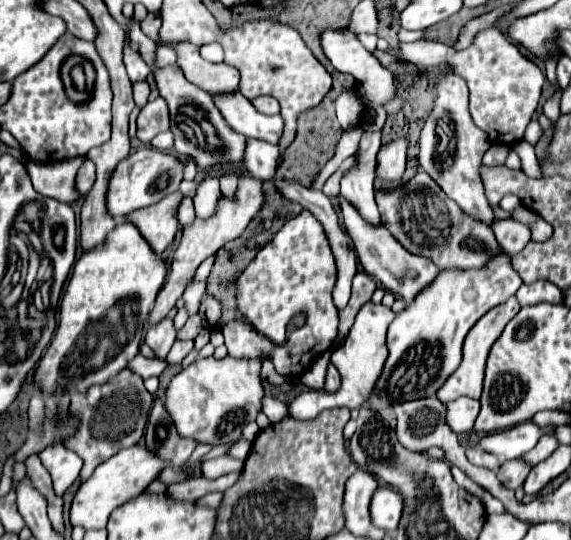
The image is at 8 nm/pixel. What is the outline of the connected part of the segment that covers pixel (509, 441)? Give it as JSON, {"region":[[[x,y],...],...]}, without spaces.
{"region":[[[525,421],[511,429],[505,429],[505,431],[493,433],[493,435],[485,435],[479,441],[479,447],[483,451],[497,455],[501,461],[519,459],[523,453],[531,451],[543,435],[555,435],[555,425],[539,427],[533,421]]]}

